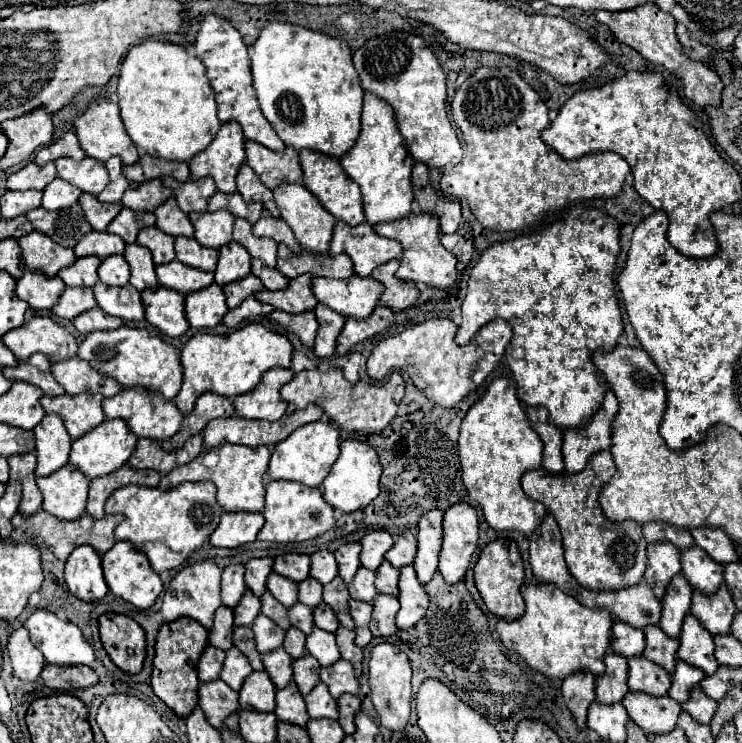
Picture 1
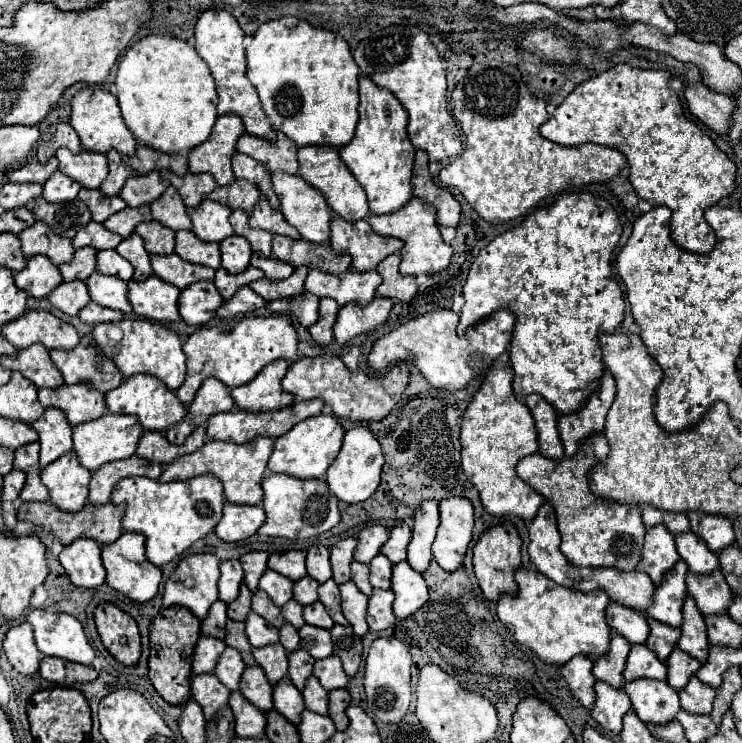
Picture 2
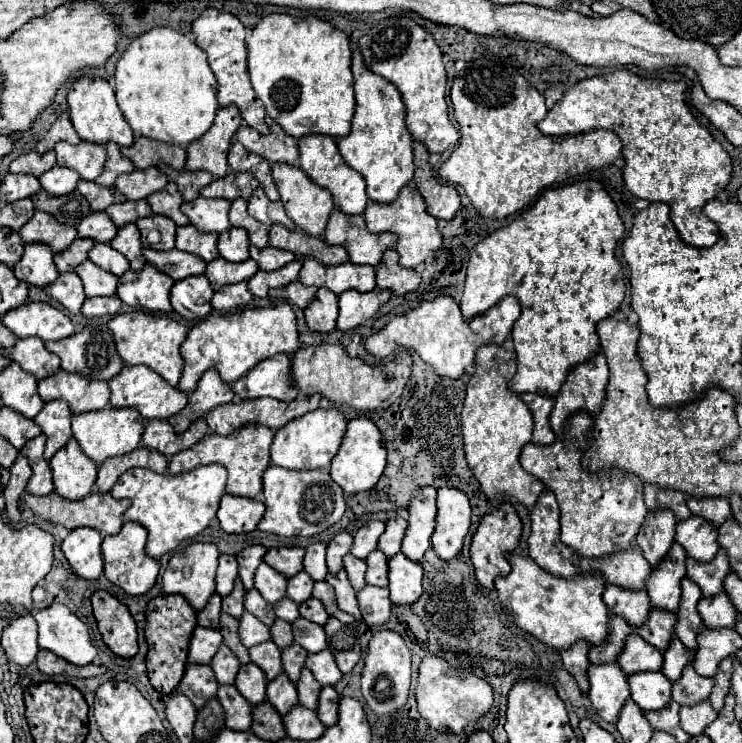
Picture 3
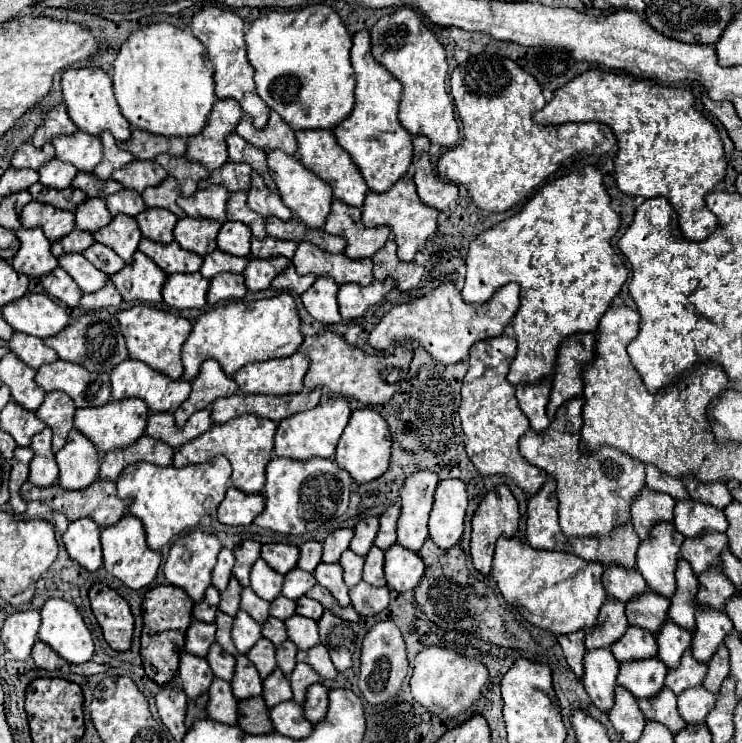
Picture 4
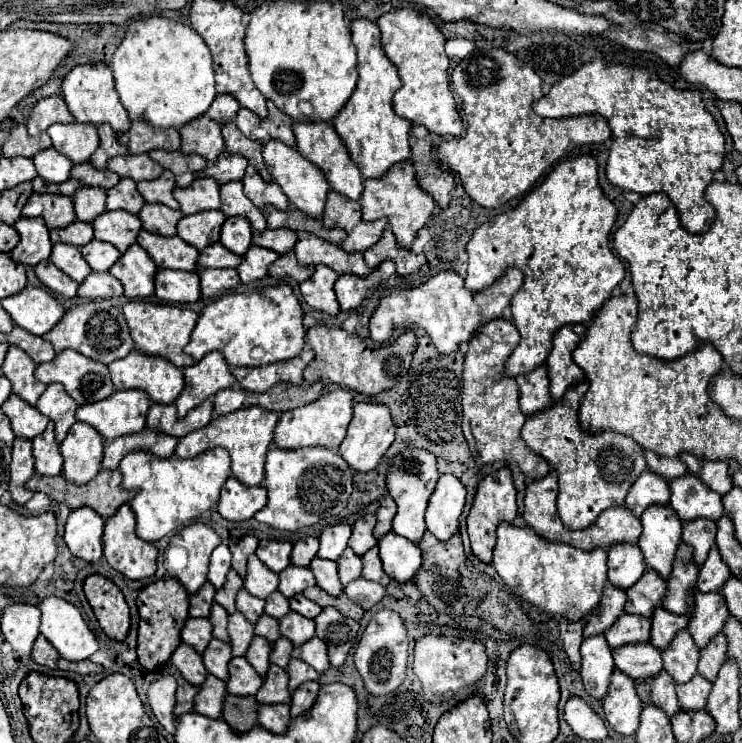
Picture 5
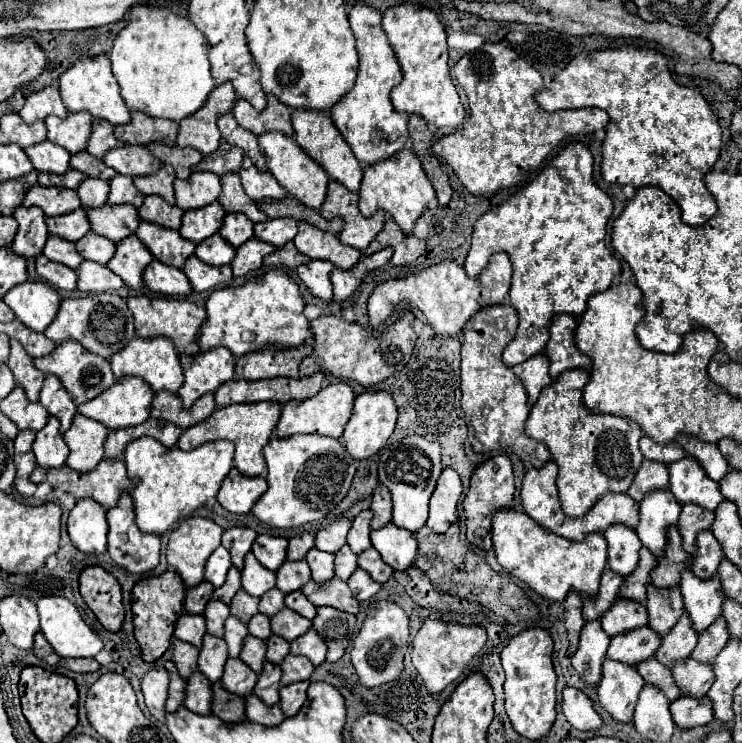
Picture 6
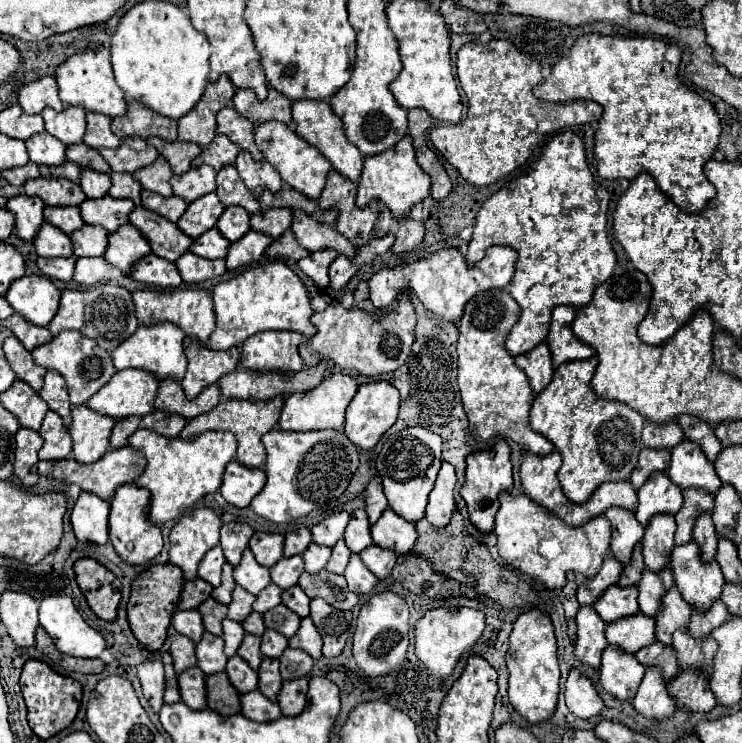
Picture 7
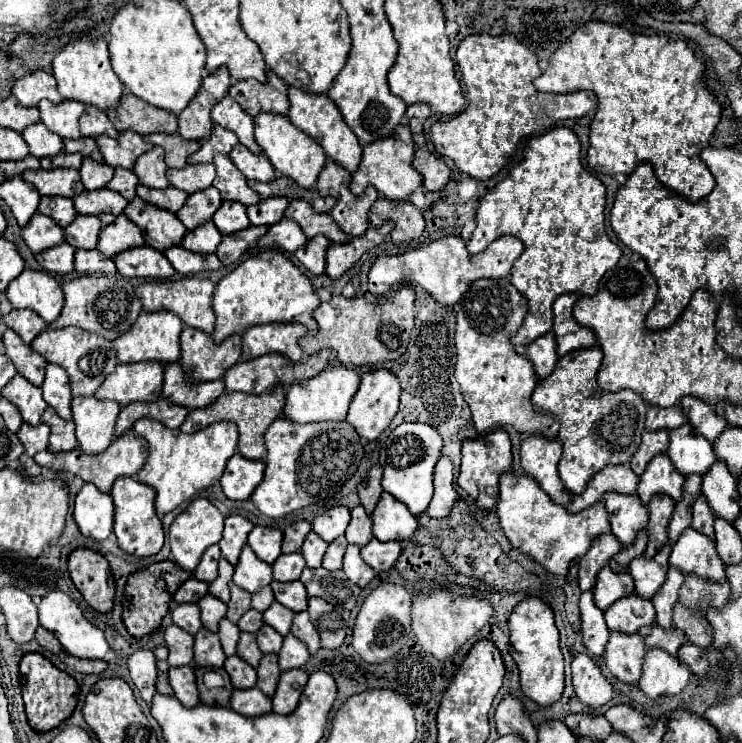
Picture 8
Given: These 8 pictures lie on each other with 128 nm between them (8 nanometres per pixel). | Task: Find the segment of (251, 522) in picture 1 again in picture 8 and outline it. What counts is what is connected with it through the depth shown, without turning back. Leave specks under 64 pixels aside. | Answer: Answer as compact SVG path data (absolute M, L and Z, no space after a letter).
M234 454L226 470L220 478L222 492L232 500L248 500L254 488L260 484L264 476L264 462L262 460L248 460L240 454Z

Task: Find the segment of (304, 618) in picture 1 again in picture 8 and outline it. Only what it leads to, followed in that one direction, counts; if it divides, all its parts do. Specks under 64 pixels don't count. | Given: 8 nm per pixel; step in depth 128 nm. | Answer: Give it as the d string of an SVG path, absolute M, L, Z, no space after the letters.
M264 586L252 594L252 608L258 612L264 612L272 602L274 602L274 594L272 594L270 586Z

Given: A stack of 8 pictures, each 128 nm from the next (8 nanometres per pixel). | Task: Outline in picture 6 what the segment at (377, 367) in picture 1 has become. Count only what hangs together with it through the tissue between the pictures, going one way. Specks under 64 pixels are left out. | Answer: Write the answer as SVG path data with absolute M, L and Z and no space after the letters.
M496 252L494 256L490 256L488 266L482 270L478 278L468 278L464 268L458 266L454 260L442 260L418 274L386 280L378 284L368 298L370 326L380 328L406 304L408 308L418 308L420 312L424 312L426 320L432 324L432 328L438 334L456 336L464 328L466 320L474 312L478 312L478 308L490 304L502 304L506 300L510 290L510 278L512 278L512 262L506 252Z

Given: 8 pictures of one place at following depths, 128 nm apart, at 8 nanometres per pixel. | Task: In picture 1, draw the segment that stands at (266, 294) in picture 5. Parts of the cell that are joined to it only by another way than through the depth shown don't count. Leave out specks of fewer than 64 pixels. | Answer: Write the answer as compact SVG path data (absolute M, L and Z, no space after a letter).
M250 322L238 330L234 330L228 336L218 334L194 334L186 346L182 348L182 366L184 366L184 382L174 398L176 406L188 414L194 408L194 402L204 392L216 392L226 398L234 398L238 394L250 392L262 378L264 372L268 372L274 366L286 366L290 368L292 362L292 344L284 334L278 334L264 324Z

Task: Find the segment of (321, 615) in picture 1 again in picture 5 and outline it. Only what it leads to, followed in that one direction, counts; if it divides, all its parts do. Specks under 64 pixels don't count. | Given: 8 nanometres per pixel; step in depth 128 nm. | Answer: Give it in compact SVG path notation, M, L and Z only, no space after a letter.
M304 594L292 596L292 598L290 598L290 608L292 608L294 612L306 616L306 618L316 618L316 616L322 612L322 608L320 608L318 604L314 604L312 600L308 600Z

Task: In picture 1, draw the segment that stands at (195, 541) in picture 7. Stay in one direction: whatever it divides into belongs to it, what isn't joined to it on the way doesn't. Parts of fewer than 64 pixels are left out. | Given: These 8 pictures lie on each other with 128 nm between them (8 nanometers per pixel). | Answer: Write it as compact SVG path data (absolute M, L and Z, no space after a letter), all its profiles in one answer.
M204 560L204 562L196 562L184 570L180 570L176 574L176 578L170 582L168 590L164 592L162 596L162 616L166 622L172 622L180 616L188 616L196 622L200 622L204 628L208 628L212 622L214 622L214 612L216 608L222 604L220 602L220 574L222 570L210 562L210 560Z

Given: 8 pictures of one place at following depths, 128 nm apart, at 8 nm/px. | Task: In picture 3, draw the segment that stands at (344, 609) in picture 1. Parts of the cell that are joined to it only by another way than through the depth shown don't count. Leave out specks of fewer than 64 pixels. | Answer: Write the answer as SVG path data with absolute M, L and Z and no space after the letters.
M316 582L316 584L314 584L314 590L312 590L312 596L318 598L318 600L324 604L324 608L326 608L326 612L328 612L330 616L338 618L338 620L344 622L344 624L352 624L352 622L354 622L354 616L350 616L348 612L342 612L342 610L336 606L336 596L334 596L334 590L330 588L330 584L326 584L326 582Z

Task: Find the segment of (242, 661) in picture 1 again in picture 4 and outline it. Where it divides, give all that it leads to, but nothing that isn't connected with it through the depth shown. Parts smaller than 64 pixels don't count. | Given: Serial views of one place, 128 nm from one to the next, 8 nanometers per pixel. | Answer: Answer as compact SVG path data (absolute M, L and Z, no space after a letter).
M214 642L210 646L210 650L206 654L206 660L208 660L208 664L210 664L216 678L222 678L226 682L232 680L232 676L234 676L234 656L228 654L226 650L222 650L220 644Z

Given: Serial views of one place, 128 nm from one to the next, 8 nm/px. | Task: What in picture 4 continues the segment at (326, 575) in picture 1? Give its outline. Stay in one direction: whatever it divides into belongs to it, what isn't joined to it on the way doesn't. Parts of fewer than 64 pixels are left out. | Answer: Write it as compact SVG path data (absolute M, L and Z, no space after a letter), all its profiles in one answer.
M304 542L300 546L300 558L298 558L298 568L306 570L306 572L314 572L314 568L318 566L318 562L322 562L322 544L320 542Z

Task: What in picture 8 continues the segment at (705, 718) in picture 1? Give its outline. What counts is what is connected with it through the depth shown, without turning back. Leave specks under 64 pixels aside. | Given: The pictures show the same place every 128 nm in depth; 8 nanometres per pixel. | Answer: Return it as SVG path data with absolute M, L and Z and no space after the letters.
M678 568L668 570L666 574L666 582L662 584L662 588L658 588L658 592L652 598L652 604L656 608L656 624L660 624L662 628L670 628L672 626L672 606L678 600L678 590L682 586L684 574L678 572Z

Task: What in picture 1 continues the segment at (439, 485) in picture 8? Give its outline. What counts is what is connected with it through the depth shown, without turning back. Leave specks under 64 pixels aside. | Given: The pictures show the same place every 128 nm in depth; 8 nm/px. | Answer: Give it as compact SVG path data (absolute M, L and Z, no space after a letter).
M458 502L446 508L444 512L444 536L440 548L440 574L448 584L456 584L464 578L470 556L476 550L478 542L478 518L476 510L466 504Z

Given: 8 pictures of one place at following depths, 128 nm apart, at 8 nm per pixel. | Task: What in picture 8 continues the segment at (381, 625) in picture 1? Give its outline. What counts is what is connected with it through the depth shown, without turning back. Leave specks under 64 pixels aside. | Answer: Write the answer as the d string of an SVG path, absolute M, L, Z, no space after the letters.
M350 544L346 548L346 554L344 554L344 572L346 572L346 578L350 582L358 584L360 588L364 588L374 578L374 570L362 560L360 548L356 544Z

